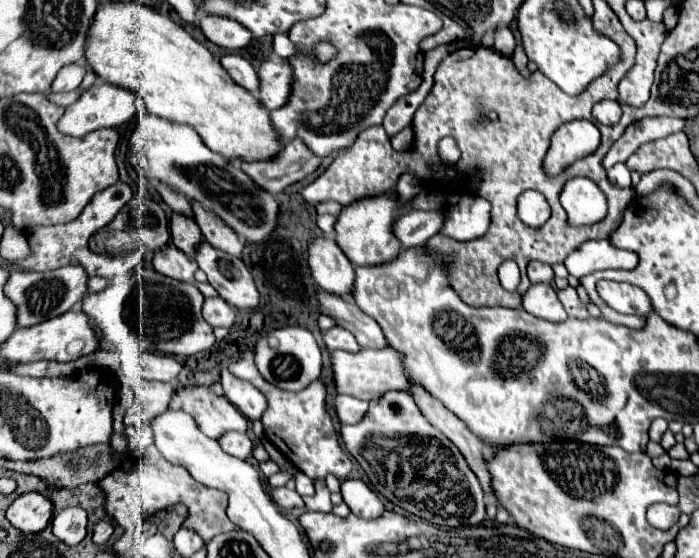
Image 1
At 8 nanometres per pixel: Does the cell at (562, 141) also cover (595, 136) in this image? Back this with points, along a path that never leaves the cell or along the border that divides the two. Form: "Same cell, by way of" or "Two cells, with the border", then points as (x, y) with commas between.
Same cell, by way of (567, 140)

